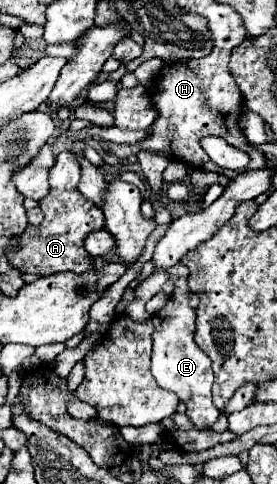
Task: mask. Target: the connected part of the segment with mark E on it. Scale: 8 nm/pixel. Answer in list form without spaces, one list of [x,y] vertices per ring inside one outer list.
[[[180,278],[176,282],[174,294],[166,302],[166,306],[154,314],[154,350],[152,350],[152,376],[154,380],[164,388],[174,392],[186,406],[186,416],[192,420],[192,424],[200,430],[208,430],[216,418],[220,416],[220,410],[212,402],[212,384],[214,374],[210,366],[210,358],[196,346],[194,342],[194,310],[188,304],[188,282],[186,278]]]

